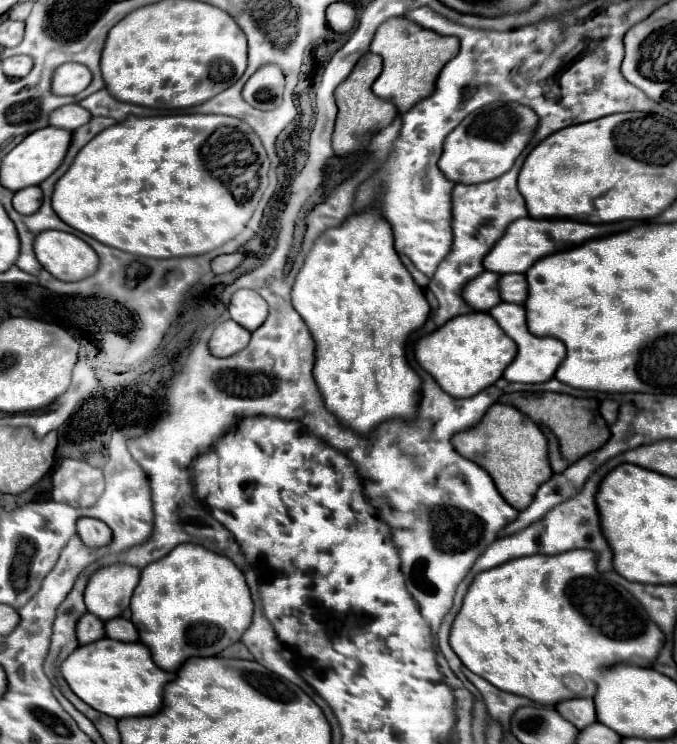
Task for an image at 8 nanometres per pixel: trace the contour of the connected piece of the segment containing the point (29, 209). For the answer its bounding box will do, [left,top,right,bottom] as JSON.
[13,186,43,214]

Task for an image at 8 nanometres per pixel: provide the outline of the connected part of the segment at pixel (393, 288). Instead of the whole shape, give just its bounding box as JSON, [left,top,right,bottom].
[293,208,431,436]

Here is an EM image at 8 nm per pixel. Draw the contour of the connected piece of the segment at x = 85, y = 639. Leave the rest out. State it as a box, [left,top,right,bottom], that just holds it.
[77,614,105,646]

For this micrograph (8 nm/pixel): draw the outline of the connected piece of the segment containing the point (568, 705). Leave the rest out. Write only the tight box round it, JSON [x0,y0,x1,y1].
[557,698,597,728]

